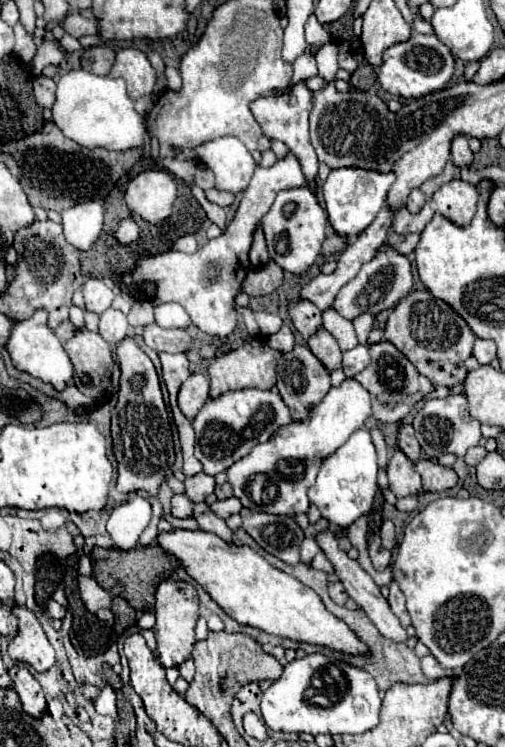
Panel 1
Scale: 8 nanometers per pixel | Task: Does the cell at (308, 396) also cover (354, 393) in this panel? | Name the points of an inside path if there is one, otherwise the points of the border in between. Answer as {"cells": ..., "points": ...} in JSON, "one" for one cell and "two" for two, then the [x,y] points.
{"cells":"two","points":[[293,421],[303,422],[308,417],[310,410],[317,406],[319,401],[322,401],[324,396],[330,391],[330,388],[333,387]]}

